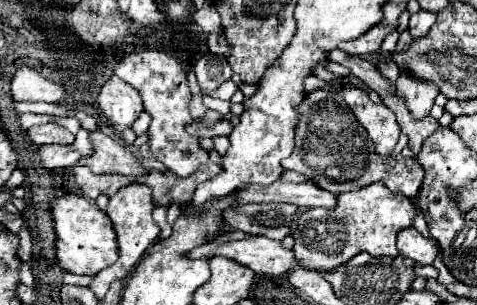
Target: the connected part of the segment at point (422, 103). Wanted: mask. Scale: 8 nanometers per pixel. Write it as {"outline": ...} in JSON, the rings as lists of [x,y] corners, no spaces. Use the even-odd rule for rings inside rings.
{"outline":[[[407,69],[399,71],[397,77],[397,91],[405,97],[407,107],[415,119],[423,119],[429,115],[435,97],[439,95],[439,87],[431,81],[423,81],[413,77]]]}

